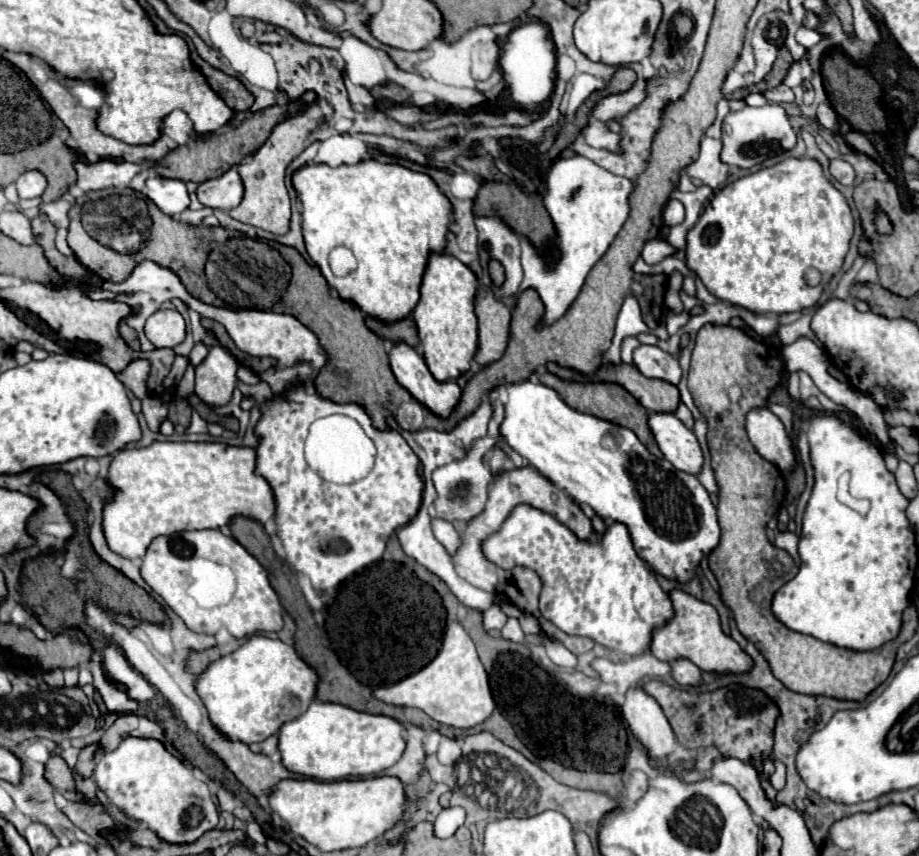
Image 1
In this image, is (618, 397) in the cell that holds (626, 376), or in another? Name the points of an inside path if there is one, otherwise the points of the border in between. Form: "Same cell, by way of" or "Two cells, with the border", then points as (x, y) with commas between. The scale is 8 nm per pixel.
Two cells, with the border (604, 382), (623, 386), (649, 412)

